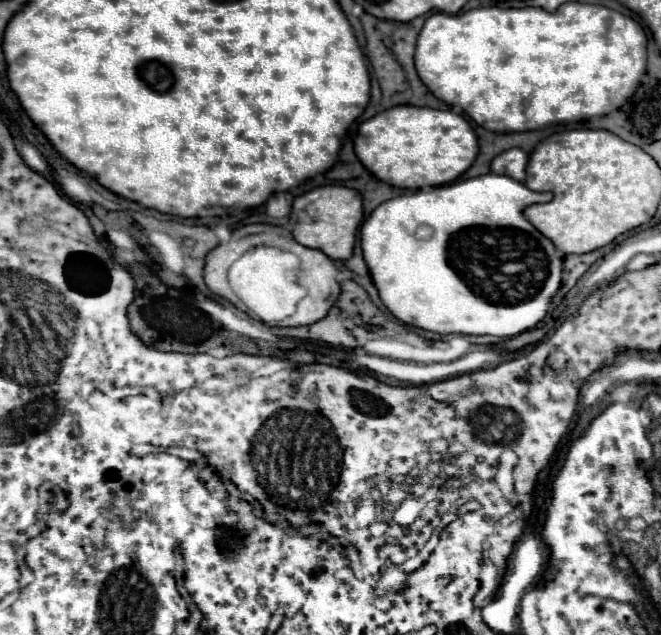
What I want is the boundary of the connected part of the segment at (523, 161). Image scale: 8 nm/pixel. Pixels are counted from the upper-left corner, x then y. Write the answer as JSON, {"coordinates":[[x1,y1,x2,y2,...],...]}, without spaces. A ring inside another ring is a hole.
{"coordinates":[[520,148,506,150,492,160,492,172,510,176,518,182,526,180,526,166,528,166,528,154]]}

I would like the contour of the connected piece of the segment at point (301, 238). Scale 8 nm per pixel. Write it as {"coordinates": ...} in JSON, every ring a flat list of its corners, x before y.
{"coordinates":[[322,186,322,188,316,188,316,190,304,194,304,196,298,196,294,200,292,214,290,214,290,224,294,226,294,230,292,230,294,238,302,246,318,248,332,260,348,260,352,256,352,248,354,248,354,242,356,242,356,230,358,230,362,218,364,218,362,194,358,190,346,188,346,186]]}

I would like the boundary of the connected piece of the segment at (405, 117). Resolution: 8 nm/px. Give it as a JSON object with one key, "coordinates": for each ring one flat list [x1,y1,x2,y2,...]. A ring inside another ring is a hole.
{"coordinates":[[394,106,364,120,354,138,360,162,382,182,396,188,442,186,462,176,478,156,478,140,460,112,416,106]]}

